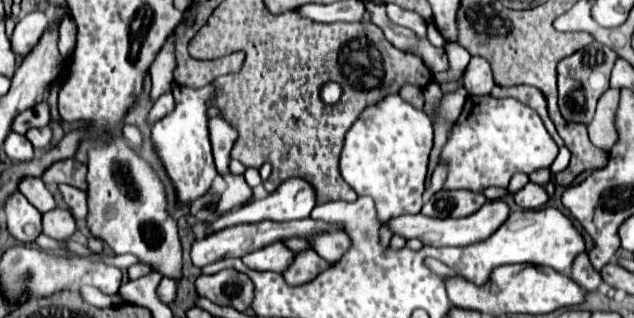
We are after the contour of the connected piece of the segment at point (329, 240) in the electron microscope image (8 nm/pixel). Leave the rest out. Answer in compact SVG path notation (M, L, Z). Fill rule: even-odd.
M344 231L314 233L314 235L308 235L306 241L310 243L310 249L314 249L328 263L338 261L342 257L342 253L346 253L346 249L350 247L350 239Z

